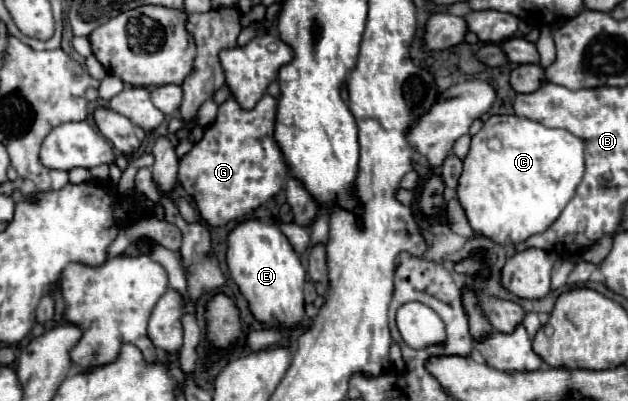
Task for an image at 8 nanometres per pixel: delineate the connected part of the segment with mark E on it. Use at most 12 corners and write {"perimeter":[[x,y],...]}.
{"perimeter":[[269,221],[227,235],[231,279],[261,323],[303,317],[305,269]]}

